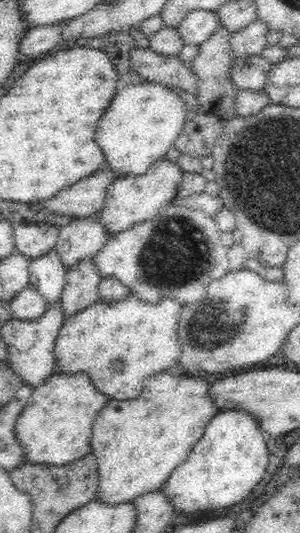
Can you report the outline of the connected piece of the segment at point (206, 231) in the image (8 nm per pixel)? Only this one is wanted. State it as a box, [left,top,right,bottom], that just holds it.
[91,203,229,308]

